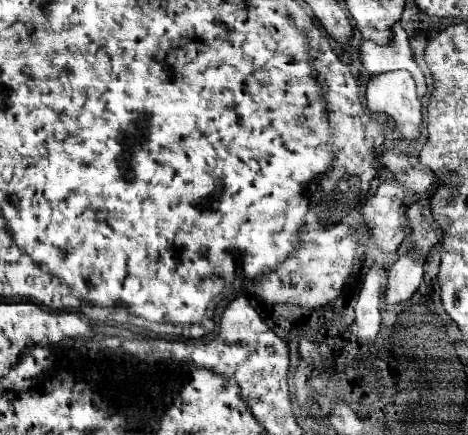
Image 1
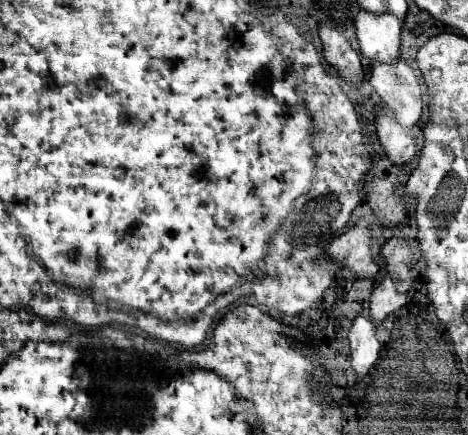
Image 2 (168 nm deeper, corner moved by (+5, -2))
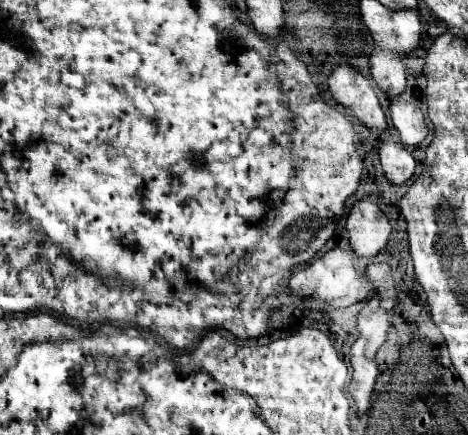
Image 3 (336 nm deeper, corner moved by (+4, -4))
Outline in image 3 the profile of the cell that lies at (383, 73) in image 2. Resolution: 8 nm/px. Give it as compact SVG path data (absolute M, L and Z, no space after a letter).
M400 97L392 99L392 107L390 107L390 115L392 115L392 123L400 133L402 145L406 147L418 147L426 135L428 135L428 127L424 123L424 115L418 107L406 105Z

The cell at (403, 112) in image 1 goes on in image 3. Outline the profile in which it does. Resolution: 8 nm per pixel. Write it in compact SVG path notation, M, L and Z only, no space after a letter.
M392 139L380 145L380 163L382 163L386 179L392 185L406 183L416 169L416 161L410 155L410 151L406 151L402 143L394 143Z

